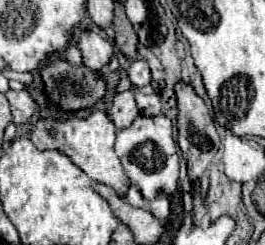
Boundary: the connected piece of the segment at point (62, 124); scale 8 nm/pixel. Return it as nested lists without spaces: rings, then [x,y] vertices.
[[[92,111],[86,117],[70,117],[70,119],[58,119],[54,121],[54,129],[56,135],[52,137],[48,133],[50,129],[50,121],[40,119],[32,133],[30,133],[30,141],[38,147],[38,149],[60,149],[62,153],[66,153],[90,179],[100,181],[104,185],[110,185],[118,195],[126,195],[128,187],[130,187],[130,179],[120,163],[120,159],[116,159],[114,153],[114,139],[116,139],[116,127],[112,123],[112,119],[104,113],[104,111]]]

